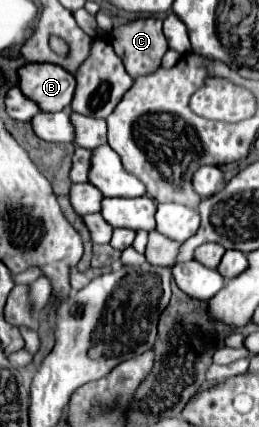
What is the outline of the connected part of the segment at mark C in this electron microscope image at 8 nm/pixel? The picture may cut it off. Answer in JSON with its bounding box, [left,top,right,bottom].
[109,17,169,79]

